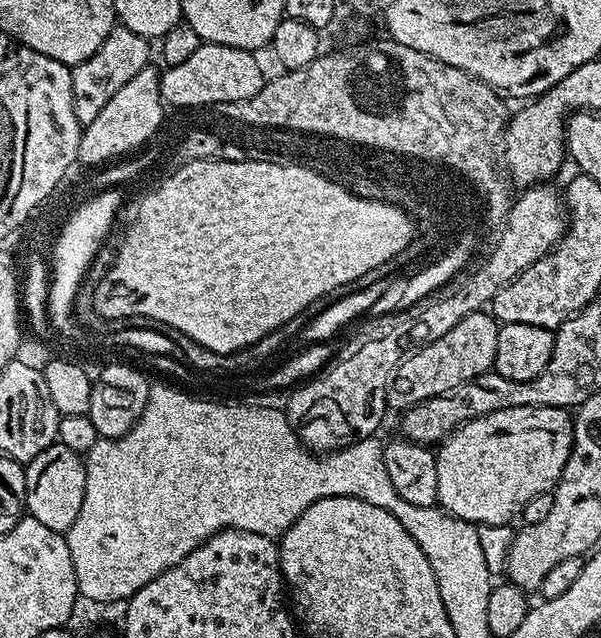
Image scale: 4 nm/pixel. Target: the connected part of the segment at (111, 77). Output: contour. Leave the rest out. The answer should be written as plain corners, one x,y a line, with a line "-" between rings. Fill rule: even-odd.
118,24
113,27
107,40
99,44
99,52
95,52
95,56
72,67
71,96
75,104
75,120
79,120
82,127
91,124
91,120
99,116
107,100
111,100
111,96
115,96
115,92
119,92
123,84
128,84
138,72
143,72
143,68
150,65
149,46
151,46
150,39
139,36
139,32
131,32
131,28

